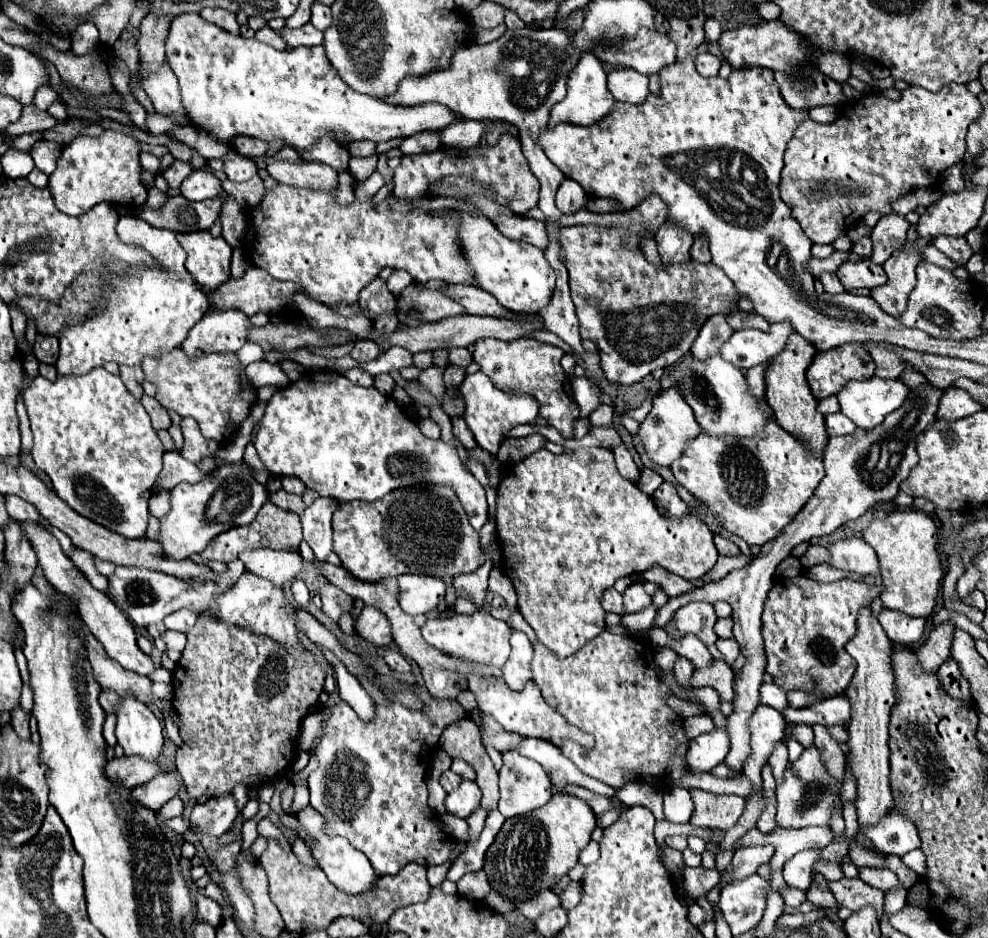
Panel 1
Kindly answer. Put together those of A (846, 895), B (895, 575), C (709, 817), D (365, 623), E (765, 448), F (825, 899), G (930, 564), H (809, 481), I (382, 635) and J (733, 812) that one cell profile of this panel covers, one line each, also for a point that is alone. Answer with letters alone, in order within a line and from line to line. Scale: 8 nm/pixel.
A
B G
C J
D I
E H
F

